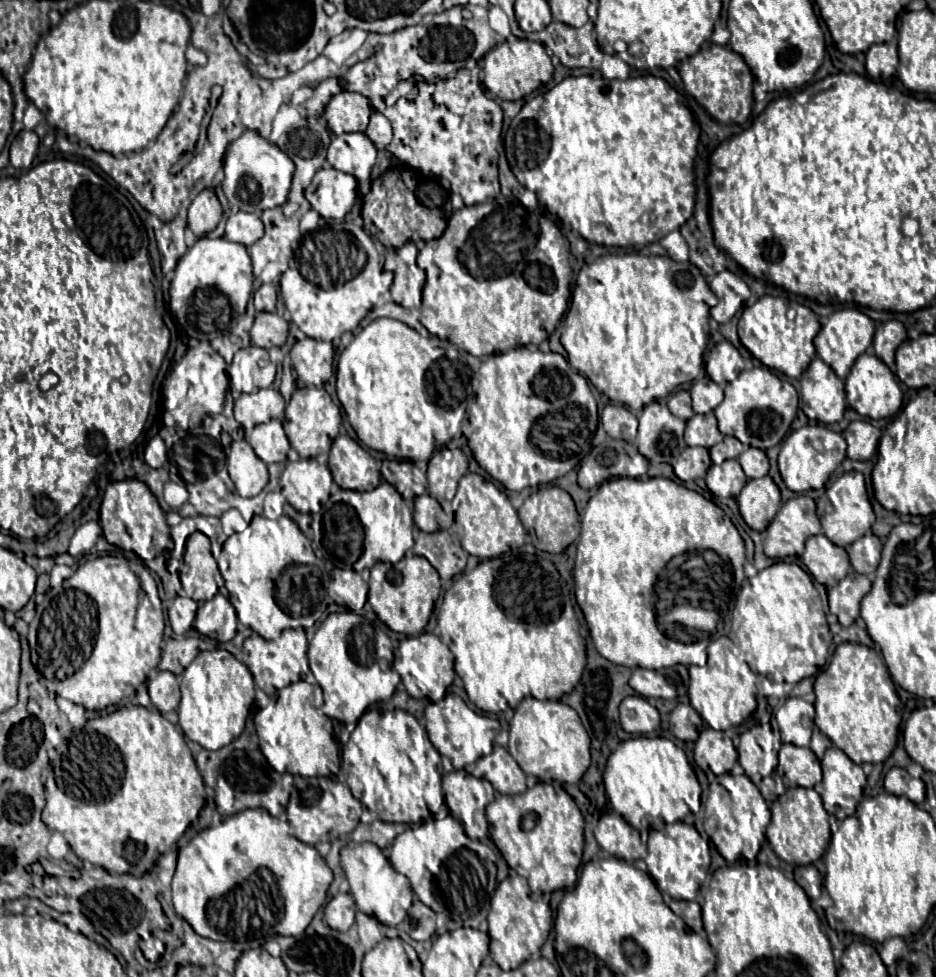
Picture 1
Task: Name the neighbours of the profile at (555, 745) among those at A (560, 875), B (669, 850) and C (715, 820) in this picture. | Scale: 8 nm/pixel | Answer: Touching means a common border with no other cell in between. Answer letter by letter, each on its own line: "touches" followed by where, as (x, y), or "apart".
A: touches (550, 782)
B: apart
C: apart

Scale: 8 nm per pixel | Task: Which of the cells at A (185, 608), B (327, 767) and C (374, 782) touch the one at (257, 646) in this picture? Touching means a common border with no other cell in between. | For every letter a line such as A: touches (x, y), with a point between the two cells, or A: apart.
A: apart
B: touches (291, 683)
C: apart

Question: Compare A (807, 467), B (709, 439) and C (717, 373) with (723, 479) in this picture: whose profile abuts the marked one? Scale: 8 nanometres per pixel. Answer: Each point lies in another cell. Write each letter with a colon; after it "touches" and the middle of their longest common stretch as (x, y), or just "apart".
A: apart
B: apart
C: apart

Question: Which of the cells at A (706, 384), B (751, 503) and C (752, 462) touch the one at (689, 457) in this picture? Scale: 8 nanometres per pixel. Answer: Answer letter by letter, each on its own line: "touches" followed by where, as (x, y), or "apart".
A: apart
B: apart
C: apart

